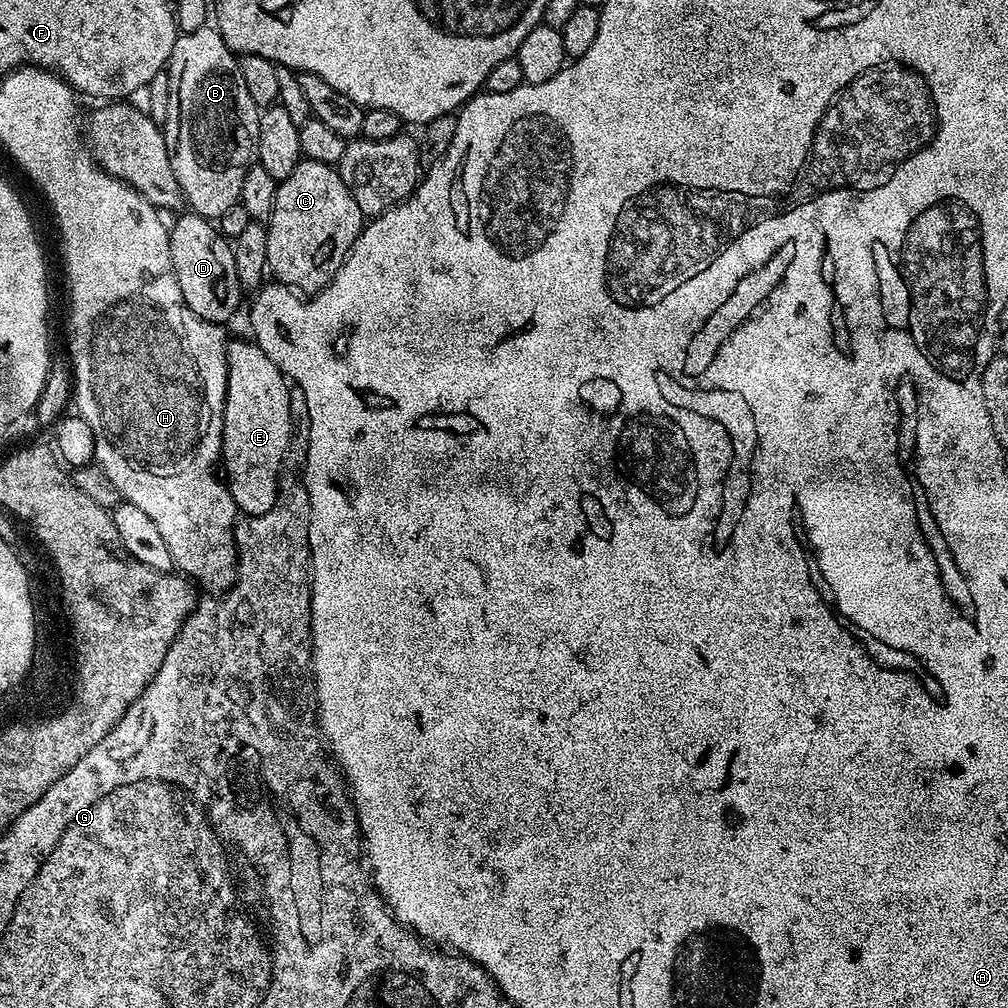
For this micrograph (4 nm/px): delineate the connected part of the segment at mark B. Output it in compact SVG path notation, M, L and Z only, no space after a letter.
M205 26L177 35L166 71L170 94L168 119L162 125L162 135L168 144L174 178L195 215L219 218L230 210L230 206L240 203L242 182L246 182L246 174L257 163L261 109L256 107L254 98L250 98L246 90L237 53L229 48L215 27Z

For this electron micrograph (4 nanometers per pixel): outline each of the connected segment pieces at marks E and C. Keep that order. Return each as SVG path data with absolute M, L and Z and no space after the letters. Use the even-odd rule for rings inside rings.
M233 339L228 346L228 389L224 399L224 442L222 468L237 509L244 516L266 514L280 492L282 473L286 468L288 443L292 437L290 418L290 384L280 367L251 339Z
M301 159L294 174L290 174L276 185L274 210L266 221L267 271L271 275L273 272L276 275L273 277L279 283L286 284L293 290L308 292L304 294L315 294L338 274L338 270L344 265L344 259L352 253L354 242L360 237L360 229L365 223L364 211L360 209L358 202L354 202L354 194L340 177L339 171L330 164Z

